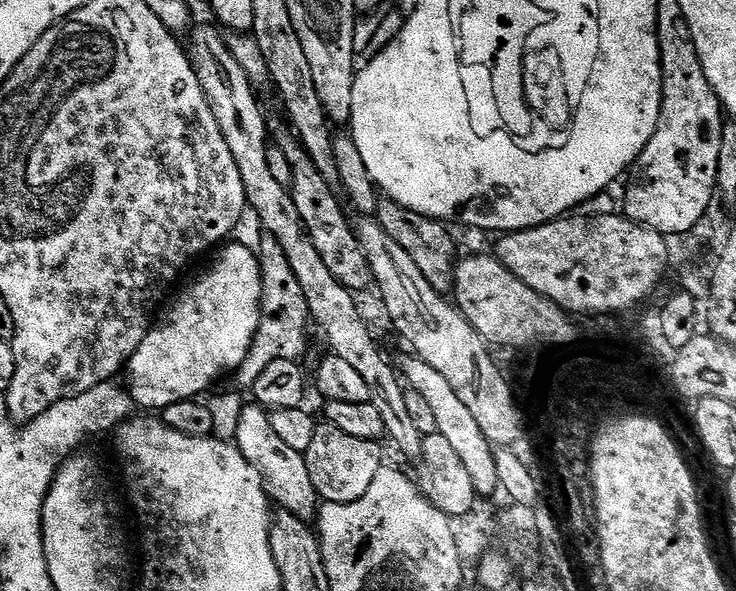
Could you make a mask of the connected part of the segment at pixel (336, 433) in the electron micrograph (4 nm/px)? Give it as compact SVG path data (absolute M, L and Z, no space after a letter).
M327 422L317 423L314 439L304 451L306 470L310 470L310 482L314 482L314 490L321 501L330 504L349 504L366 490L370 490L370 482L374 482L374 474L382 467L380 460L381 445L375 440L353 438Z

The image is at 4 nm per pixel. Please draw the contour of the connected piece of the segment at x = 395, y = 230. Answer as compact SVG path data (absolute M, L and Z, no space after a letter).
M387 198L377 203L375 217L380 220L379 229L385 235L394 238L394 242L398 242L398 246L402 246L406 254L410 254L414 266L418 266L418 270L426 278L426 282L430 282L432 288L441 294L453 291L454 265L457 263L458 255L456 256L456 244L448 233L451 231L441 221L431 220L428 216L406 210L401 204L395 204Z

